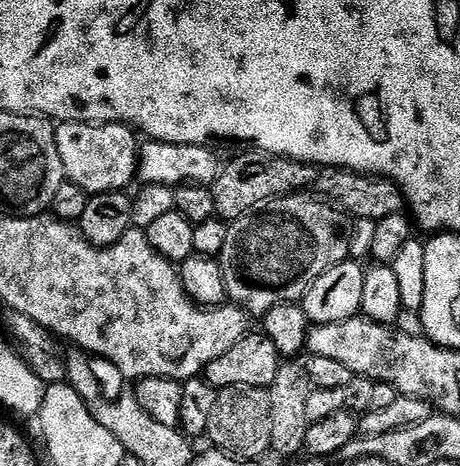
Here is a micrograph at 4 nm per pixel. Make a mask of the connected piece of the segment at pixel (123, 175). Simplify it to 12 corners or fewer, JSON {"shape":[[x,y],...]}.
{"shape":[[60,123],[67,182],[123,192],[141,140],[126,123]]}

